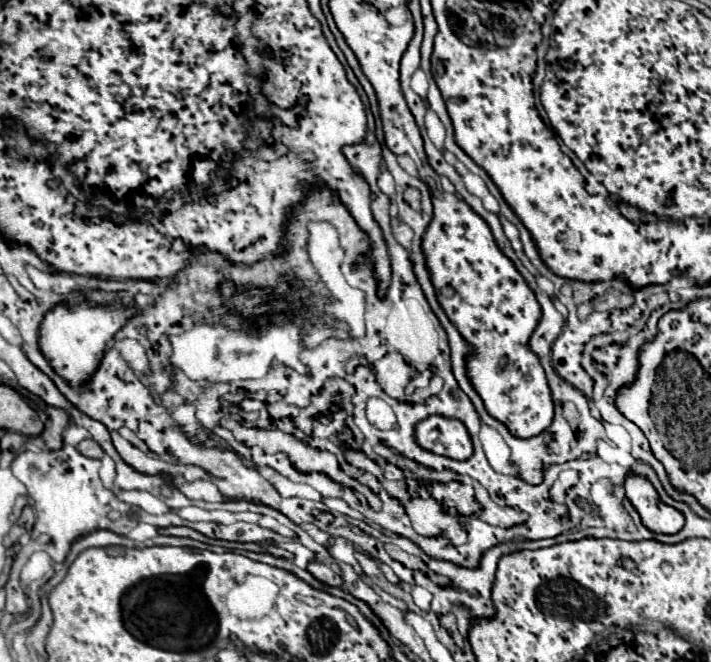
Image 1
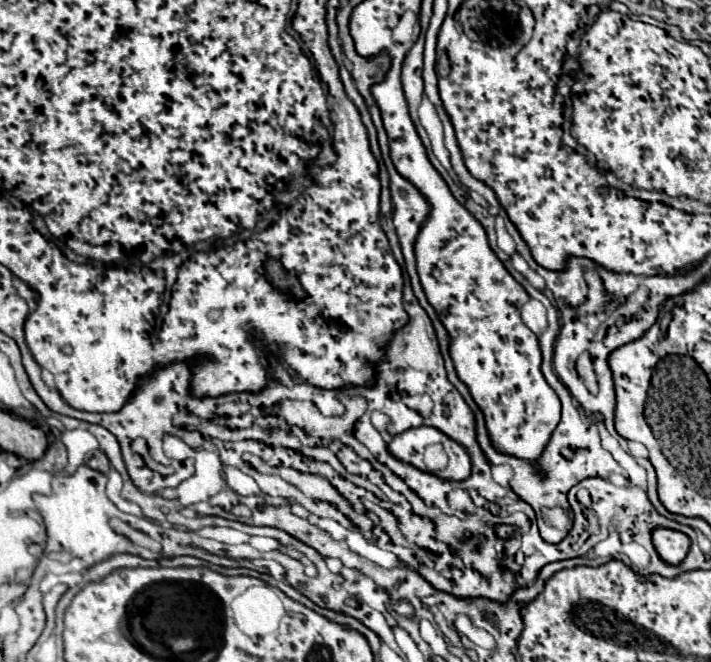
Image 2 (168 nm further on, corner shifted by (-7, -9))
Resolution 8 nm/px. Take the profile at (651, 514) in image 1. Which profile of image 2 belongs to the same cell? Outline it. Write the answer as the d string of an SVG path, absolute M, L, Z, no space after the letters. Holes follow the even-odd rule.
M658 527L652 533L652 543L658 551L658 555L672 565L678 565L690 547L690 539L688 535L684 535L682 531L674 531L674 529L666 529L666 527Z

